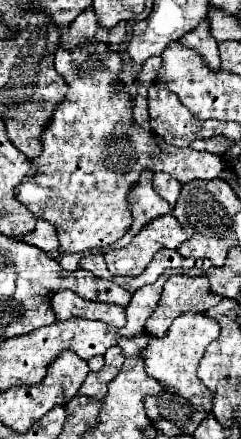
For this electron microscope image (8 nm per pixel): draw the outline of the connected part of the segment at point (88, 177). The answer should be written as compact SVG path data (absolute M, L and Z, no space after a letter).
M84 41L80 47L68 49L60 45L56 49L56 71L66 77L68 95L54 109L54 117L50 127L44 131L42 139L42 155L34 159L36 177L26 177L18 185L18 201L30 209L38 219L54 223L58 227L60 251L88 251L96 247L106 247L118 241L132 227L132 211L130 211L130 189L140 181L142 169L164 171L178 179L180 183L196 181L196 179L214 179L222 173L222 161L218 155L200 153L192 147L174 147L166 145L166 141L158 139L154 133L146 133L132 119L132 101L122 91L124 85L120 81L122 59L108 49L104 43Z

